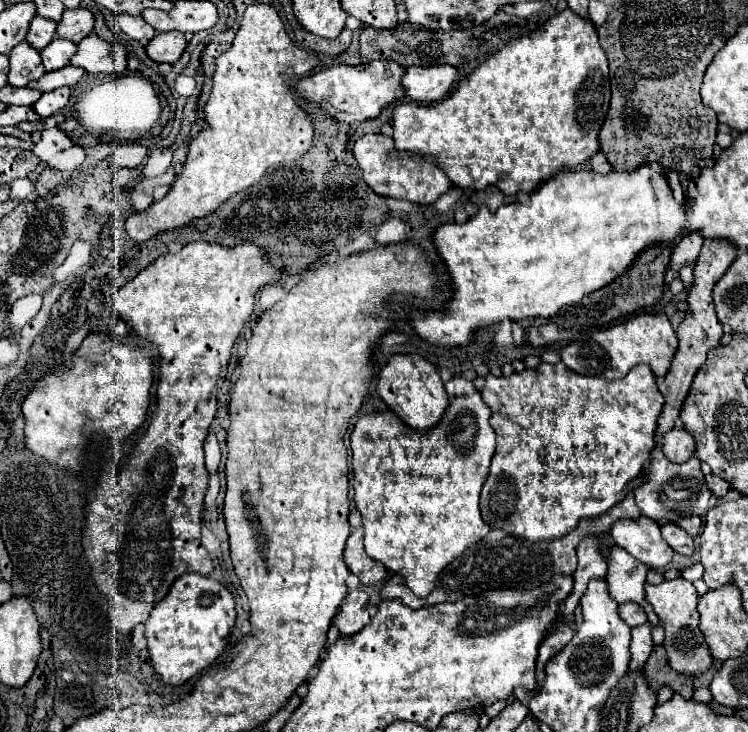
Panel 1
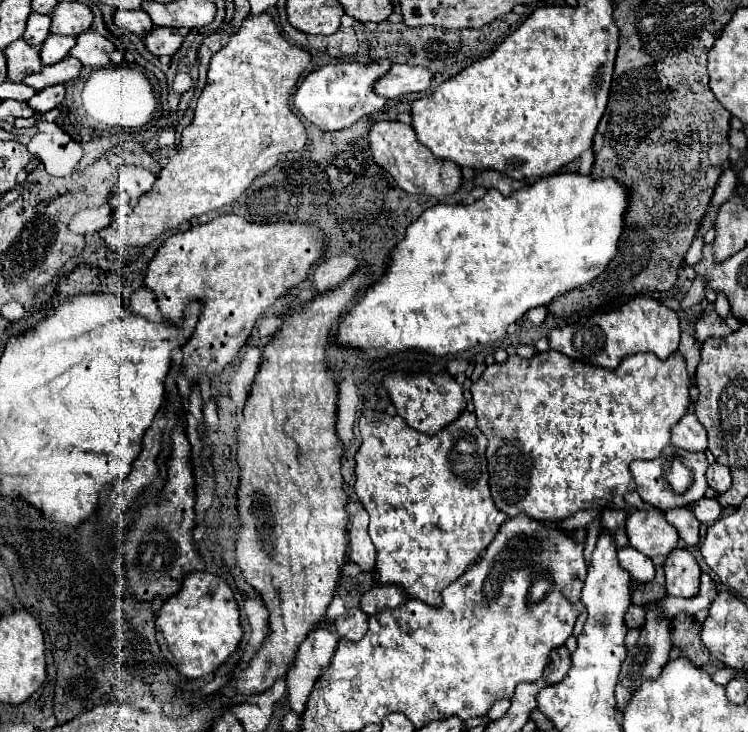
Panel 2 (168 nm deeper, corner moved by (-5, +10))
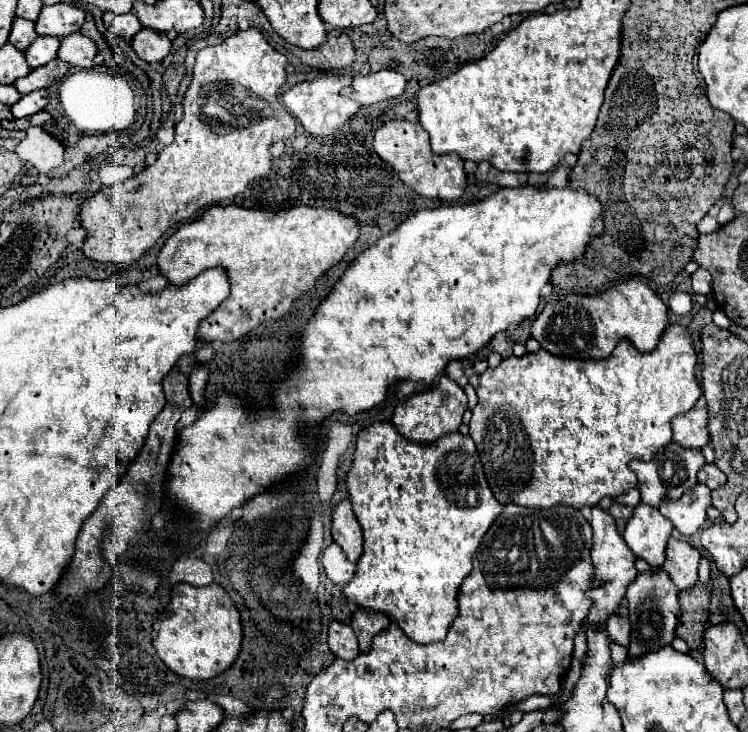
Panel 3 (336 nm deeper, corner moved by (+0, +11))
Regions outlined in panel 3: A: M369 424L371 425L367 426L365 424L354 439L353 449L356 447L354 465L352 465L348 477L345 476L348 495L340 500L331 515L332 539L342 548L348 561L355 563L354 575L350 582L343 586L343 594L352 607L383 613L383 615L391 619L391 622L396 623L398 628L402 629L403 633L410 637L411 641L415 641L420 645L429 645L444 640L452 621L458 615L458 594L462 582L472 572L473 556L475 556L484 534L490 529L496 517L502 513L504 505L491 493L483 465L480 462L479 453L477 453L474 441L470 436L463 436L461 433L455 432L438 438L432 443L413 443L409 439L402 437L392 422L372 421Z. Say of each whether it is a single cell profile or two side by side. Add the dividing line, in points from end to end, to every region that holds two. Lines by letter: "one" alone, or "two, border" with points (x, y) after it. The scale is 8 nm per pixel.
A: two, border (348, 495), (355, 518), (361, 527), (363, 541), (362, 552), (355, 564)

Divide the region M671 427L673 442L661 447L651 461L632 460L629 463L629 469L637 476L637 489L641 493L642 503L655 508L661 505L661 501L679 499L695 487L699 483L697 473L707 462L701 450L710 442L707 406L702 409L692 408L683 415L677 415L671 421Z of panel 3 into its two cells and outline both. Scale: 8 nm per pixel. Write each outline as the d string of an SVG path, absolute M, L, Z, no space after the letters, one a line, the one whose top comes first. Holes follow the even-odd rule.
M707 406L702 409L692 408L683 415L677 415L671 421L671 427L673 442L681 447L701 450L710 442Z
M671 442L661 447L651 461L630 461L629 469L637 476L637 489L641 493L642 503L658 508L661 501L679 499L686 491L695 487L696 483L699 483L697 473L706 462L702 450L684 448L676 442Z

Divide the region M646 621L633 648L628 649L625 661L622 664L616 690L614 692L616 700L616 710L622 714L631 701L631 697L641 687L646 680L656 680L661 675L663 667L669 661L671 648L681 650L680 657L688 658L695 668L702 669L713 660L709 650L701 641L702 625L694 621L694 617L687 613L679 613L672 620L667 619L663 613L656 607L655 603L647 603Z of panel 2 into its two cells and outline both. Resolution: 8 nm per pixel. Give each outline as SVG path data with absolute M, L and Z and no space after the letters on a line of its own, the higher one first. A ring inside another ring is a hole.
M647 603L646 605L646 621L637 640L637 644L633 648L628 649L625 661L622 664L616 690L614 692L616 700L616 710L622 714L631 701L631 697L641 687L646 680L656 680L661 675L663 667L669 661L669 653L671 652L672 642L670 637L670 620L656 607L655 603Z
M679 613L670 620L672 648L681 650L680 657L688 658L695 668L702 669L713 660L709 650L701 641L702 625L687 613Z

